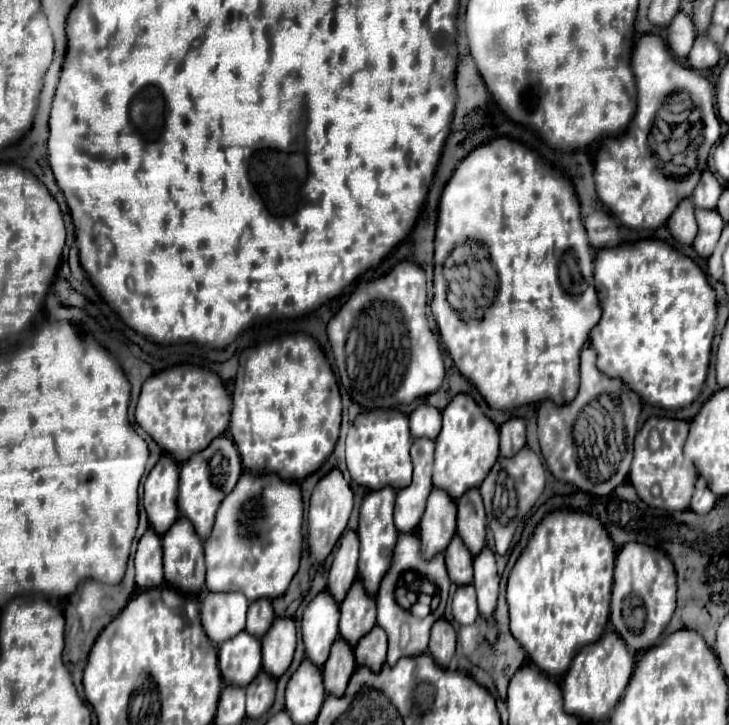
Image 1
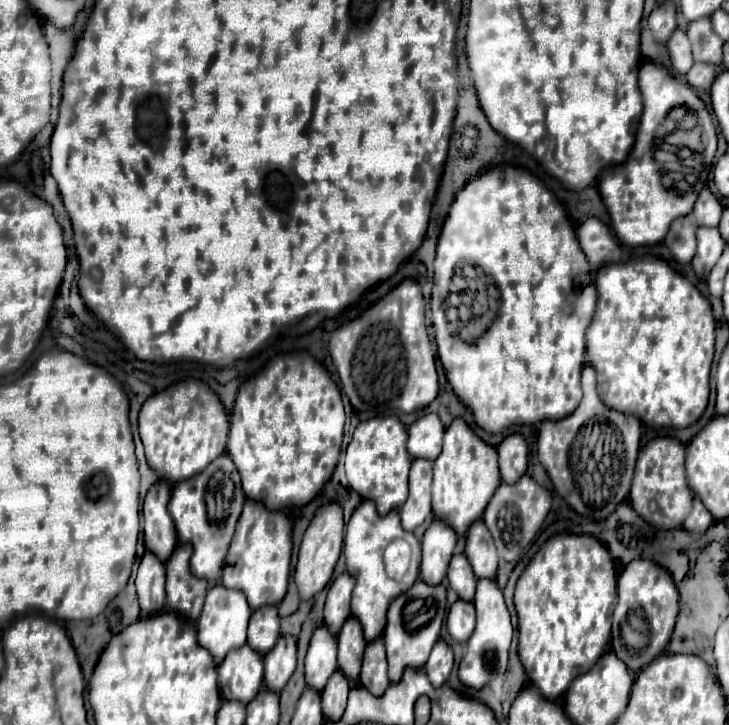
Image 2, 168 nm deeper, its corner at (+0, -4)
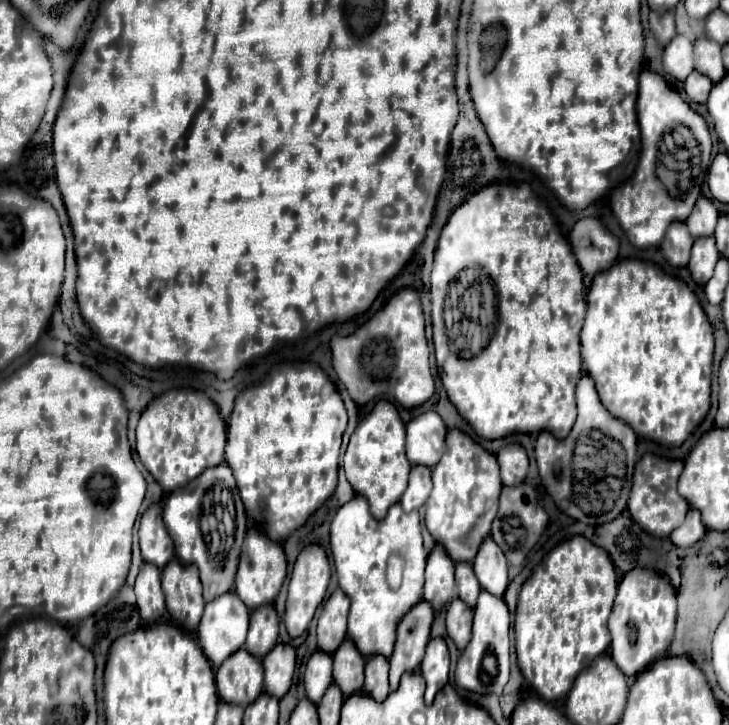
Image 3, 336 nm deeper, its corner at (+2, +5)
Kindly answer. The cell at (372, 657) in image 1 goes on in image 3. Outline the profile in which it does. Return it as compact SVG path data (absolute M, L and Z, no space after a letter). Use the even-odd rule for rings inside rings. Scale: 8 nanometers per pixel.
M371 655L367 657L367 669L365 669L365 687L363 691L371 695L375 701L385 701L389 695L389 683L387 683L387 657L383 655Z

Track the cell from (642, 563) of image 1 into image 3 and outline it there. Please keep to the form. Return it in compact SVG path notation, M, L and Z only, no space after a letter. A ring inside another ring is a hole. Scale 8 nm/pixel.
M635 567L621 579L609 617L609 631L611 657L627 677L637 675L659 657L665 657L675 631L675 609L677 597L667 575Z

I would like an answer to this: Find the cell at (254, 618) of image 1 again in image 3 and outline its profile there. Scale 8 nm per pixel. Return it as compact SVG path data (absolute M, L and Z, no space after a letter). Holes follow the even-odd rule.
M263 605L251 611L251 629L245 641L245 649L255 657L265 657L277 643L279 617L273 605Z

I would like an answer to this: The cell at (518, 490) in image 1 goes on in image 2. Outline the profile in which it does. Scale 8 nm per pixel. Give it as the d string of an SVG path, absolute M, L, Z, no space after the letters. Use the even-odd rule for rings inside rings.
M527 474L517 482L517 484L505 484L501 482L501 486L497 488L493 500L489 502L483 522L489 528L497 552L505 562L517 562L523 558L527 546L531 544L531 540L535 538L537 530L541 528L545 516L549 514L551 508L551 496L547 490L543 490L533 478L529 478Z

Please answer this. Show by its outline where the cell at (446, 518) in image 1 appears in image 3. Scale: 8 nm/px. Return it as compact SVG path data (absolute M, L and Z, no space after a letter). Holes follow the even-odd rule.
M435 543L433 551L427 557L427 569L425 569L425 593L423 597L435 607L441 609L453 599L455 581L453 581L453 569L455 563L447 555L445 547Z

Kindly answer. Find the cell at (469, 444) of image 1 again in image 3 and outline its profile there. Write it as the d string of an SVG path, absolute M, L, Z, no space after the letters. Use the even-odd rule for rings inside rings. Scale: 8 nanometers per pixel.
M447 431L443 457L433 467L433 489L427 499L425 523L435 543L441 543L453 561L473 561L481 541L489 535L501 487L497 457L463 431Z

